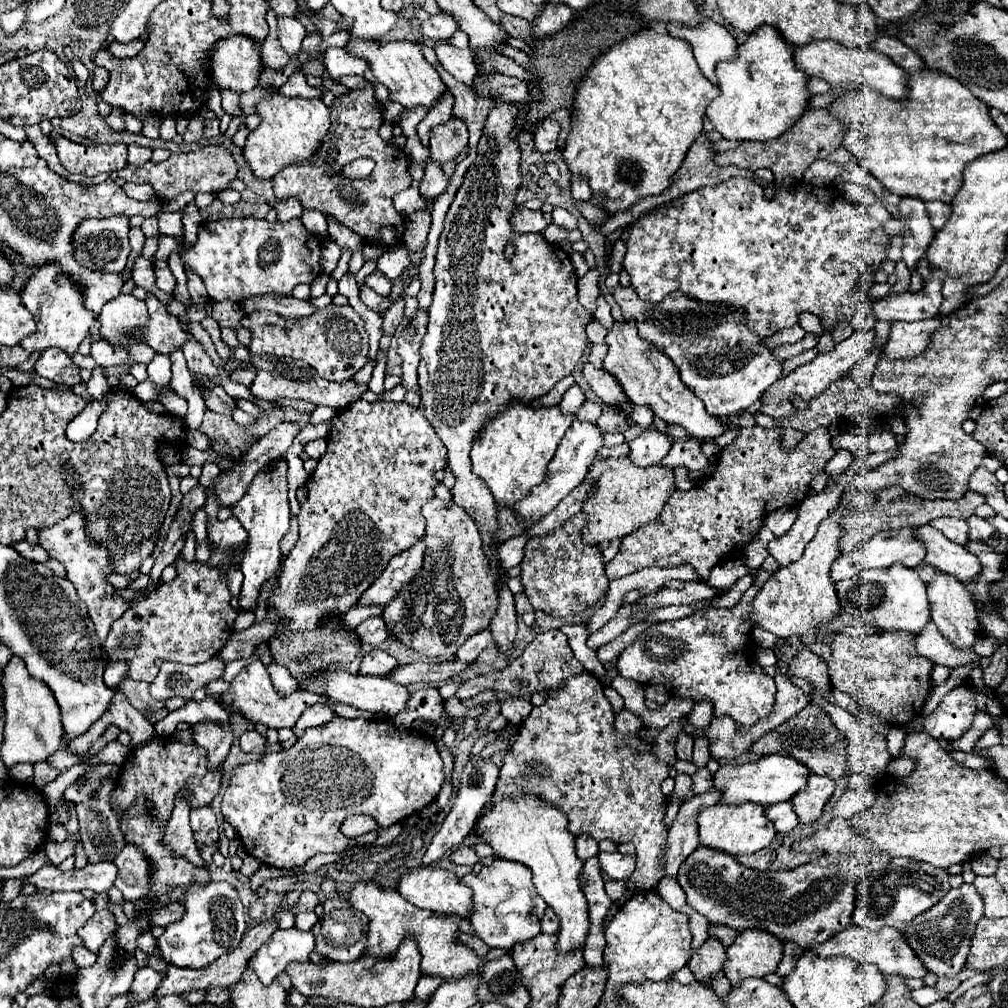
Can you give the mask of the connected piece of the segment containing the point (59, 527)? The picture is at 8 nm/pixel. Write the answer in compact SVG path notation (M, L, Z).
M71 512L67 518L59 520L51 528L39 530L37 536L39 536L37 544L43 546L49 556L57 558L65 566L67 580L71 580L79 598L87 604L89 616L91 616L91 620L95 622L95 628L97 628L99 642L103 644L111 624L129 610L129 602L125 598L121 598L117 594L115 586L111 586L107 582L107 576L115 572L109 548L103 542L99 542L99 540L95 540L87 534L87 518L85 518L83 512Z

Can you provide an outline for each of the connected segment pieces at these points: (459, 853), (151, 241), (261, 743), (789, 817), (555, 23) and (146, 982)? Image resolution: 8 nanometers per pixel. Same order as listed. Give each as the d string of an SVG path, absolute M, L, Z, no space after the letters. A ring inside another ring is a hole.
M459 848L459 850L455 850L449 856L449 860L455 862L455 864L469 864L469 866L473 866L473 864L479 862L479 856L475 854L473 848Z
M158 233L157 235L155 235L153 237L146 238L146 241L144 243L141 255L145 259L149 260L150 262L154 262L154 258L152 256L157 251L158 240L159 240L160 236L161 236L161 233Z
M249 730L241 736L241 750L243 752L265 754L265 746L267 746L267 740L257 730Z
M779 802L775 806L769 806L767 808L767 816L775 824L775 828L779 832L783 832L783 834L791 832L799 824L799 818L795 816L795 810L793 810L791 802Z
M545 4L545 10L533 22L533 34L535 34L537 40L545 38L545 36L565 28L571 22L571 18L575 18L575 16L577 14L563 4Z
M149 966L137 970L137 972L135 972L135 980L133 980L133 984L131 984L131 990L129 990L131 998L133 998L137 1004L149 1000L149 998L153 996L153 992L155 992L155 986L159 986L161 980L163 980L163 976L157 974L157 972L155 972L153 968L149 968Z

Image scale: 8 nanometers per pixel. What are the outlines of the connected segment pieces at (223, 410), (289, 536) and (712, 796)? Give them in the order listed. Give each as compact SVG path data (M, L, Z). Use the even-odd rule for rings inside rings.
M213 386L211 390L201 390L201 396L203 396L209 410L219 412L219 414L229 414L229 416L233 414L235 402L221 386Z
M293 516L293 518L291 518L291 526L289 526L289 532L285 534L285 538L283 538L283 542L281 542L281 554L283 554L283 556L287 556L287 554L293 550L295 542L297 542L297 530L299 530L299 524L297 524L297 516Z
M711 788L705 794L697 794L679 804L679 812L667 832L667 846L663 846L661 870L665 878L673 878L679 866L683 864L683 860L699 846L697 816L705 808L717 804L719 798L721 798L721 792Z

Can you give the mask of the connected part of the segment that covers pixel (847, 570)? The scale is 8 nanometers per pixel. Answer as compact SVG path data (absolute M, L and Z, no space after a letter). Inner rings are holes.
M899 528L899 530L885 530L873 536L873 540L865 542L859 550L855 550L853 554L843 554L839 556L833 564L831 564L831 580L839 582L845 578L853 578L855 574L859 574L865 568L887 568L893 562L901 562L907 568L917 568L925 558L925 546L923 542L917 538L915 528Z

